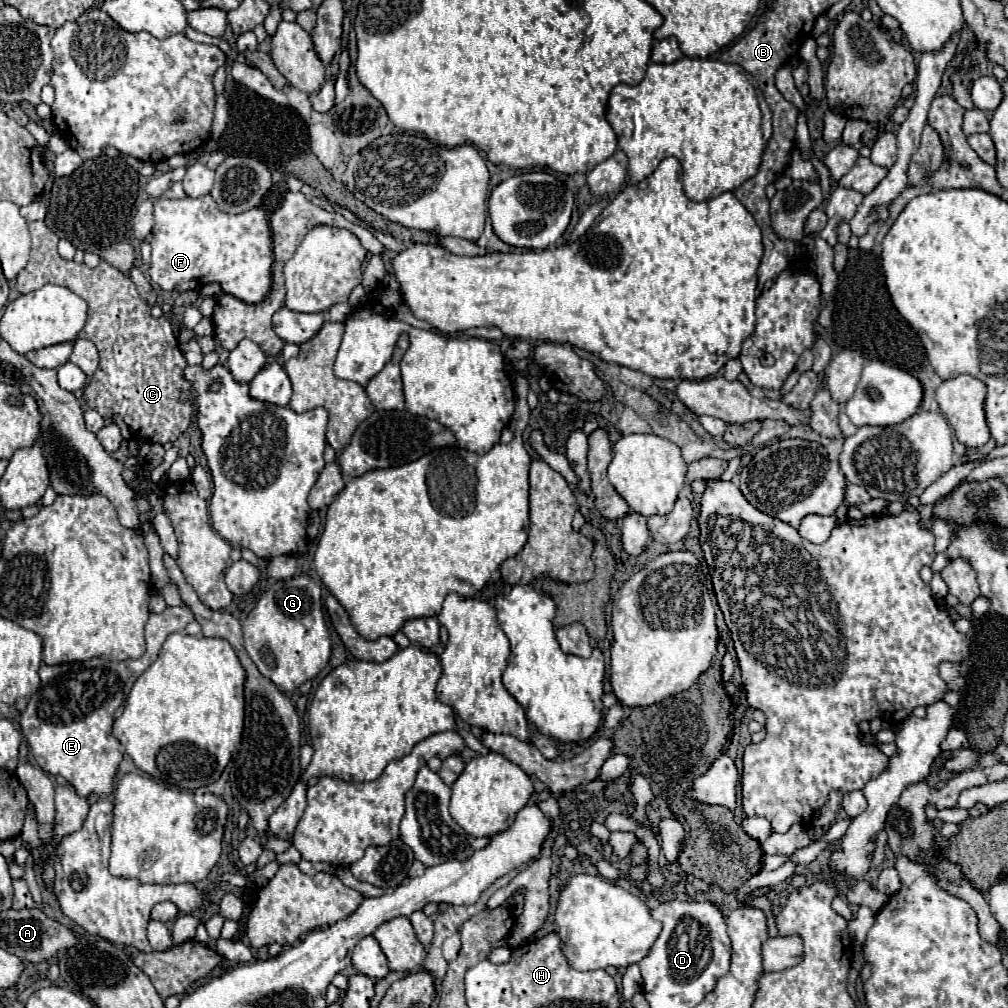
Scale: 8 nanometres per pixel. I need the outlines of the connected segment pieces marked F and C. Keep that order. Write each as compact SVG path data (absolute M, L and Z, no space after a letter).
M210 195L192 199L154 199L154 239L150 259L150 279L164 291L188 291L200 289L206 283L220 283L224 293L230 293L246 303L258 303L270 291L272 281L272 239L266 213L262 209L250 209L240 215L228 215L218 211Z
M44 221L28 223L32 235L32 255L28 265L16 277L20 293L30 293L46 283L62 285L80 295L88 303L88 319L80 331L80 339L90 339L100 351L100 365L84 387L84 401L102 417L120 415L136 435L144 435L154 443L176 441L192 423L190 381L184 377L186 359L178 349L178 339L166 319L154 319L150 305L140 299L128 275L114 269L106 261L90 269L84 263L66 261L58 255L58 237Z

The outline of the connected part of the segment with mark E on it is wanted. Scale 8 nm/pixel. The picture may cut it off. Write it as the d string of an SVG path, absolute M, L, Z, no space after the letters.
M166 607L162 613L152 613L146 623L146 653L140 659L134 661L106 661L106 659L88 659L88 661L76 661L76 663L64 663L64 665L42 665L40 667L40 687L28 701L28 707L24 709L20 717L22 733L28 741L28 747L36 759L36 763L50 775L62 775L70 785L74 785L76 793L82 797L88 797L90 793L108 795L112 793L114 775L118 769L118 763L122 761L122 745L112 735L112 723L116 719L118 709L124 705L134 681L152 665L158 657L158 651L164 643L164 639L174 631L184 631L184 627L194 619L188 607Z

